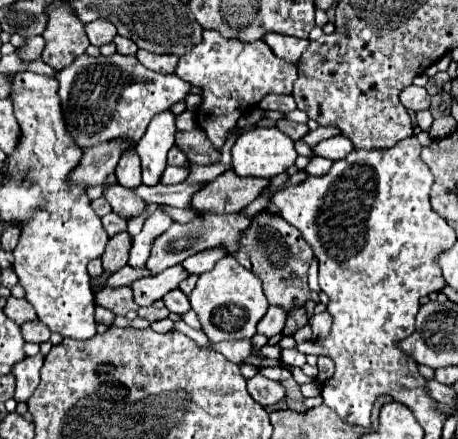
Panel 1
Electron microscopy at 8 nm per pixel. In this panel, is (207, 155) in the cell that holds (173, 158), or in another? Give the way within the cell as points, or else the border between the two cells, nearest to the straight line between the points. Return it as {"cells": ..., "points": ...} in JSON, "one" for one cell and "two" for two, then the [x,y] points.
{"cells":"two","points":[[175,146],[178,146],[180,149],[182,149],[184,153],[186,153],[186,155],[190,158],[191,164]]}

